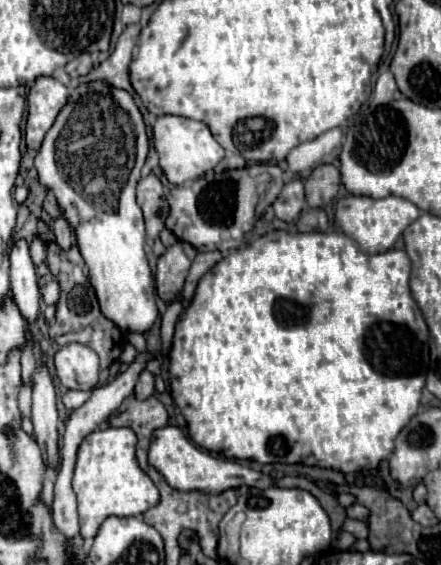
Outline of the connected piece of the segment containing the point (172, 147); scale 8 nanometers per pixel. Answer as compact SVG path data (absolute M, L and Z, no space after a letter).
M173 114L159 116L153 126L153 144L159 154L159 166L171 184L183 184L187 180L195 180L207 170L213 170L217 162L223 158L223 148L215 142L207 124L183 116Z

